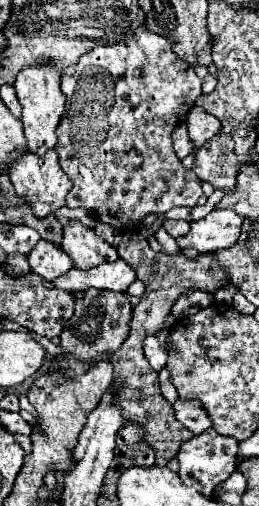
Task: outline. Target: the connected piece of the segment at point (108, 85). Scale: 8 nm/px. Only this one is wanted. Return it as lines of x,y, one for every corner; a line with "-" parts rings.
140,25
138,31
126,43
122,41
122,43
116,43
116,45
94,47
92,51
84,53
76,65
62,71
60,87
62,87
62,93
66,95
66,113
64,113
62,121
60,121
60,127
56,129
56,133
58,133
56,153
60,157
62,171
74,183
74,187
70,189
70,193
66,197
68,207
84,207
84,209
92,211
98,217
98,221
114,225
114,229
120,231
120,233
128,233
128,231
136,231
138,225
144,221
144,217
150,215
150,213
168,213
172,207
194,207
196,205
196,201
202,195
202,185
200,185
198,177
192,175
192,171
186,169
182,165
182,161
176,157
176,153
172,149
170,133
178,125
178,117
186,115
186,111
190,111
194,107
196,97
202,95
202,81
196,77
194,67
188,67
188,63
178,59
178,55
172,51
172,43
168,43
168,39
164,39
164,35
156,35
146,25

